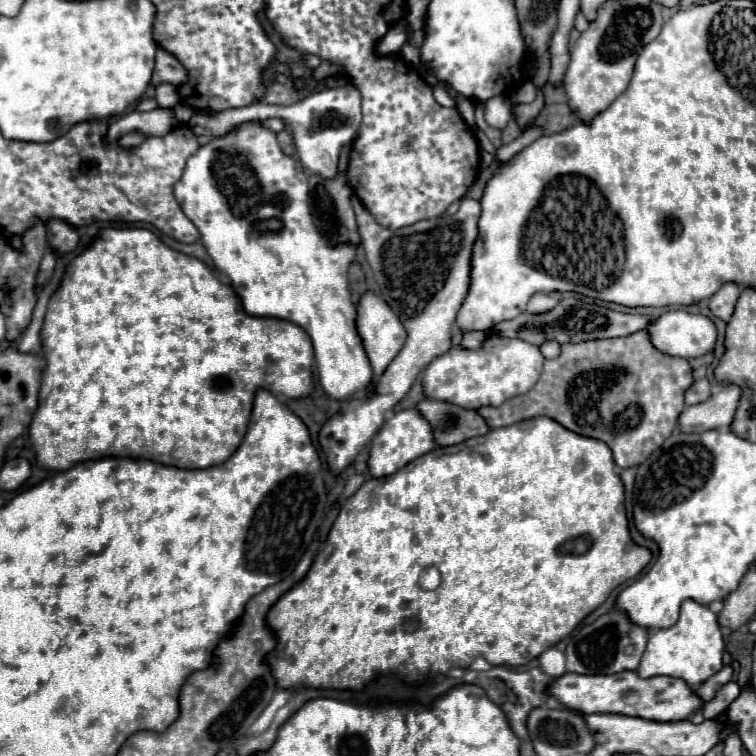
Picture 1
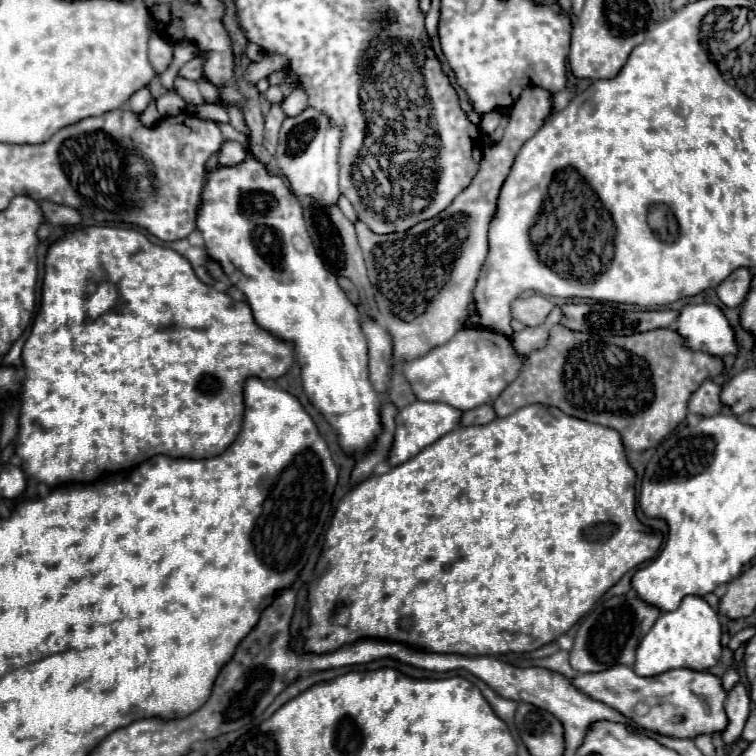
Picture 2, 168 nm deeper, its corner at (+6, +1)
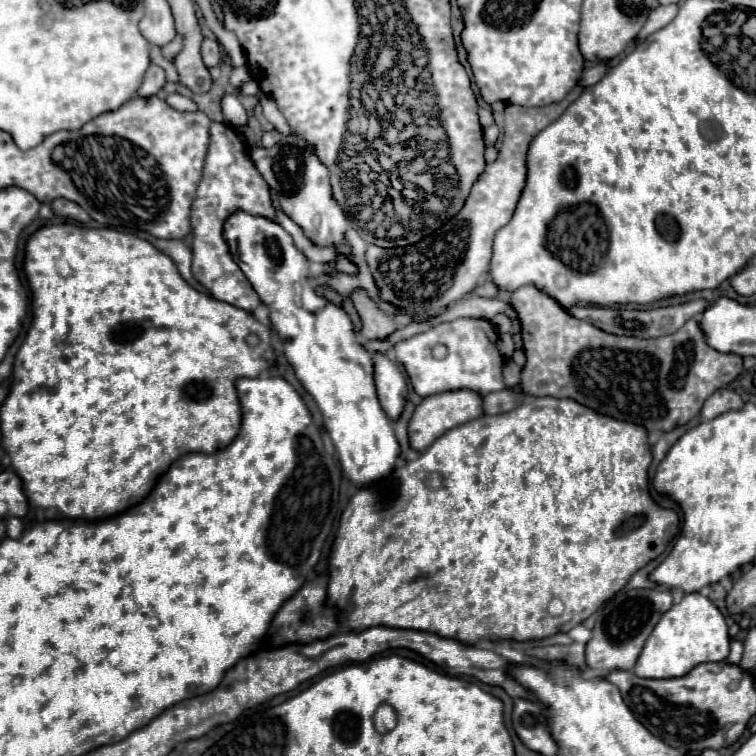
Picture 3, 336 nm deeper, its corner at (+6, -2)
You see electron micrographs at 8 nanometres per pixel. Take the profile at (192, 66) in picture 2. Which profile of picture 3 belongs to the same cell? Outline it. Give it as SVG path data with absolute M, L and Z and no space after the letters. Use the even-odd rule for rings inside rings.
M204 38L204 42L202 42L202 58L204 58L204 64L208 68L220 64L220 44L214 38Z

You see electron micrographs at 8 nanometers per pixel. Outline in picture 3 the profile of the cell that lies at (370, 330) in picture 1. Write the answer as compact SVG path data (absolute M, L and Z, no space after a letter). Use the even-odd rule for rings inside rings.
M376 354L374 366L376 366L374 380L378 390L378 400L388 418L396 422L406 406L406 392L408 392L406 378L386 354Z

